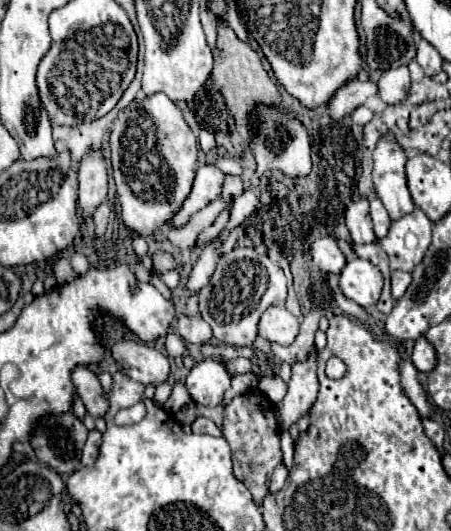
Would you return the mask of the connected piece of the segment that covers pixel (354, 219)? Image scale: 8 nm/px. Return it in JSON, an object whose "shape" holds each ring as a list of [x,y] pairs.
{"shape":[[[361,198],[347,208],[345,224],[351,232],[353,242],[357,242],[357,244],[375,242],[375,232],[373,232],[373,222],[369,216],[369,200],[367,198]]]}

